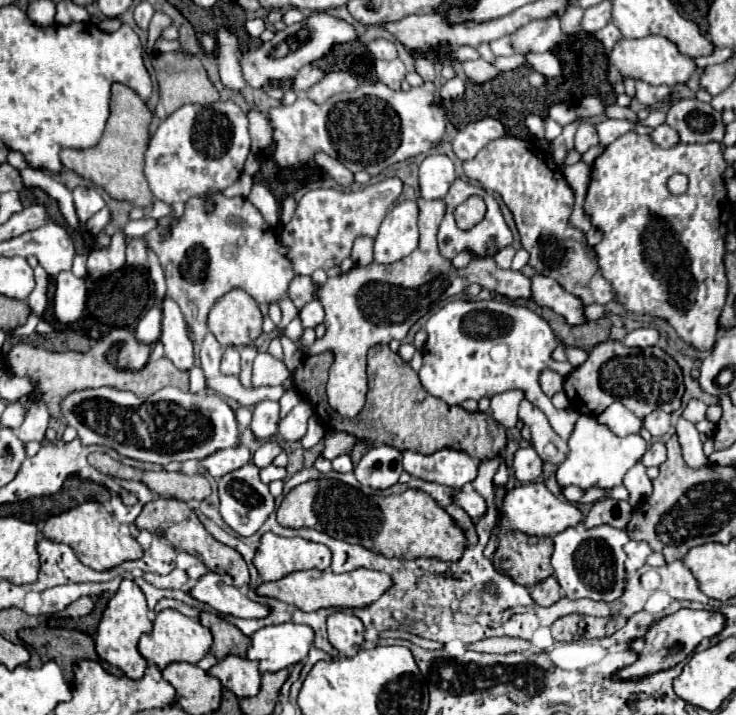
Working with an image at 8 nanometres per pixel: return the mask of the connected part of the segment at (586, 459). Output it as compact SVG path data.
M581 415L571 431L569 437L569 455L557 469L557 483L561 487L577 485L581 489L589 487L601 487L611 489L615 485L621 485L623 475L643 457L647 451L647 443L641 435L627 435L625 439L611 433L611 429L603 423L599 423L591 415Z

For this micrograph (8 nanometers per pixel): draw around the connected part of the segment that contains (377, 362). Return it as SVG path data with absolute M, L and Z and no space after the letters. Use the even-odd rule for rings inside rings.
M375 345L369 349L367 357L367 375L369 375L369 393L367 403L361 413L353 419L339 417L325 401L325 371L327 361L333 361L331 353L311 355L301 361L301 365L293 373L295 389L309 401L315 403L315 415L319 415L321 423L329 425L335 431L349 433L355 437L365 437L373 443L383 443L395 447L399 451L417 451L423 455L435 453L439 449L457 449L465 451L479 461L495 459L505 447L505 427L497 423L489 413L467 413L463 407L449 407L445 401L429 395L421 383L417 373L405 363L397 353L389 349L389 345Z

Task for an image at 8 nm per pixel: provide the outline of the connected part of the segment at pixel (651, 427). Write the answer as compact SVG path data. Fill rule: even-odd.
M655 409L643 419L643 425L653 437L663 437L669 431L669 415L663 413L661 409Z

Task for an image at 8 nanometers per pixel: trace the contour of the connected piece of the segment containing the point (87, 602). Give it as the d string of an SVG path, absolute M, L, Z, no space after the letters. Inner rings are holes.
M81 597L77 601L73 601L69 607L65 607L63 617L85 617L93 611L93 601L89 597Z

